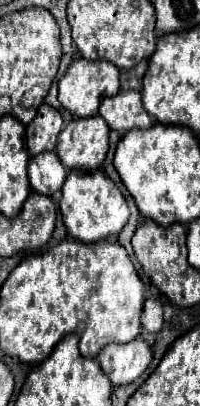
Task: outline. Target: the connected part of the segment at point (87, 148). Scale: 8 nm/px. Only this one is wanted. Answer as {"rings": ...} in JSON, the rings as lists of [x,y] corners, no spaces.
{"rings":[[[102,117],[72,119],[60,133],[56,153],[68,169],[100,169],[108,153],[108,125]]]}

